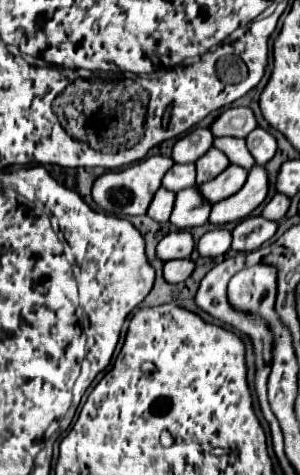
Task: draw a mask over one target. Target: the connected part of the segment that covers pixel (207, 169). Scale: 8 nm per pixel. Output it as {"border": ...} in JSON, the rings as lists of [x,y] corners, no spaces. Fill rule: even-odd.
{"border":[[[212,147],[204,157],[200,157],[200,159],[196,161],[196,171],[198,171],[196,183],[202,185],[204,181],[214,179],[214,177],[220,175],[228,165],[230,165],[228,157],[226,157],[224,153],[220,153],[220,149]]]}

